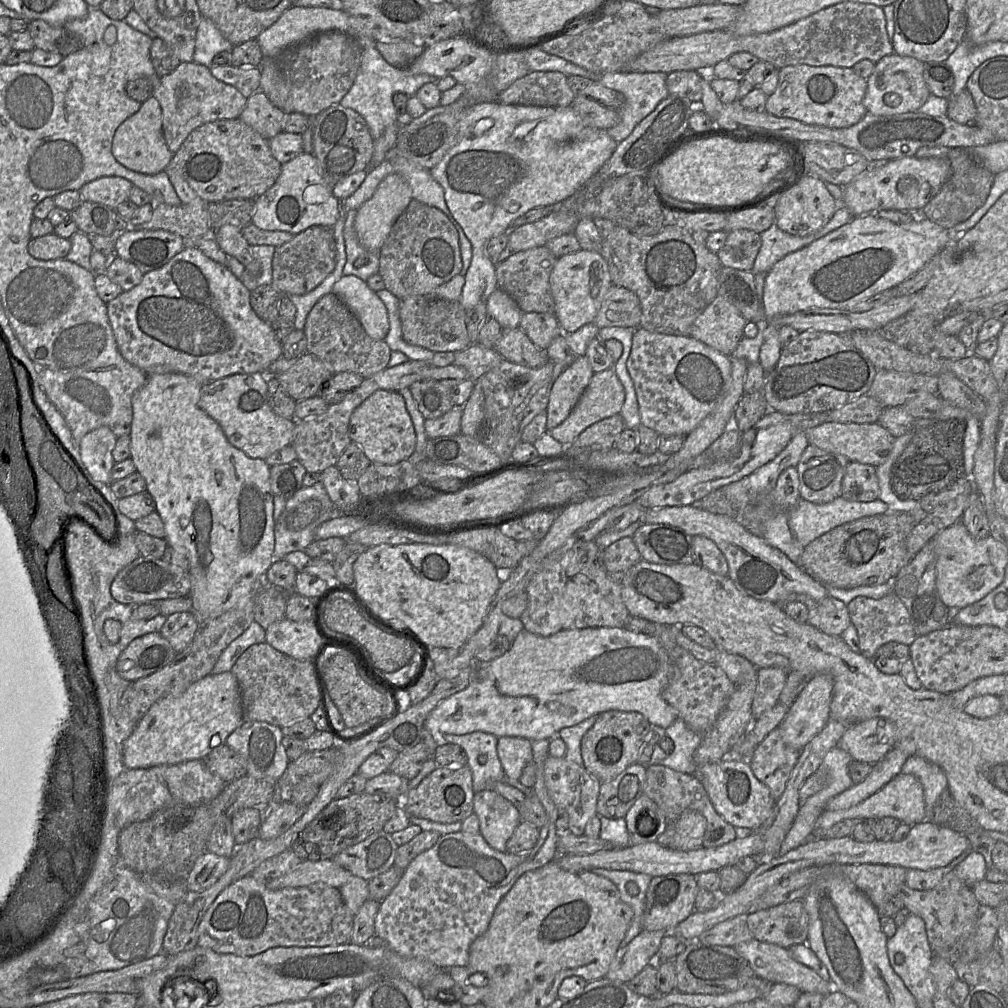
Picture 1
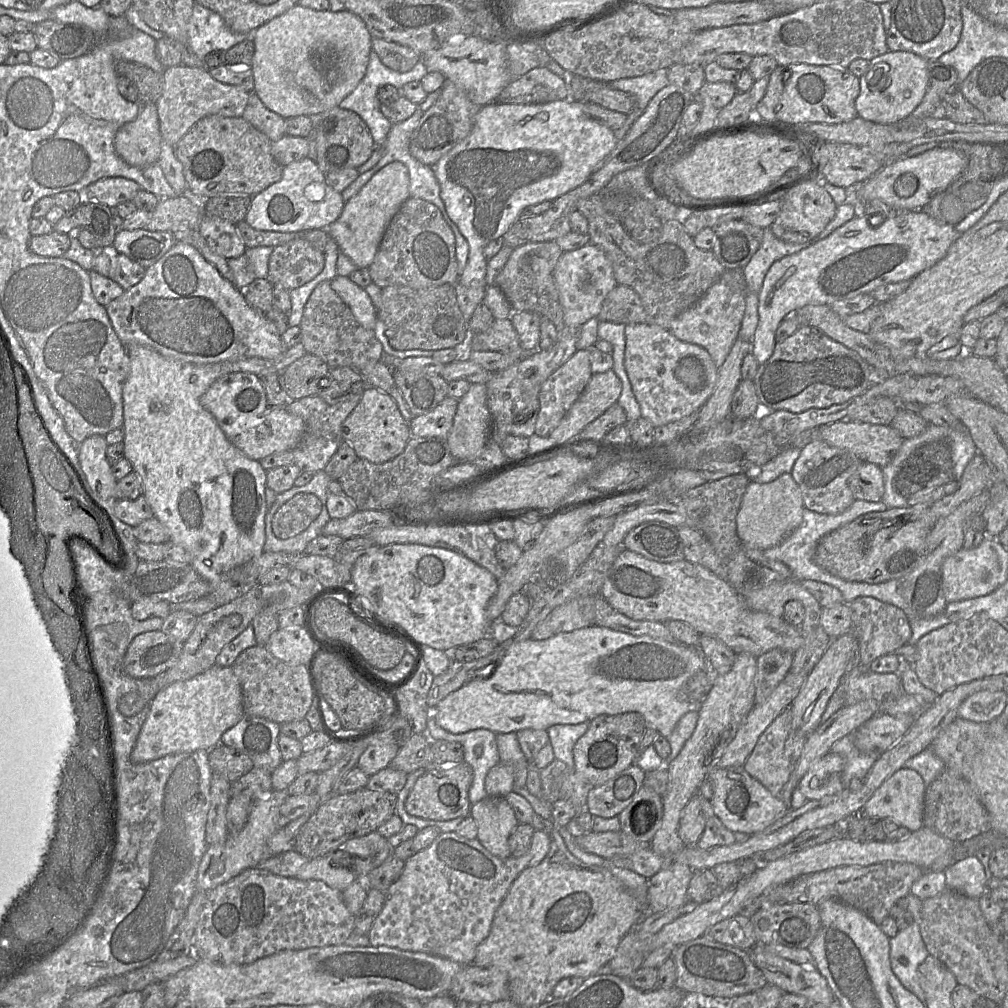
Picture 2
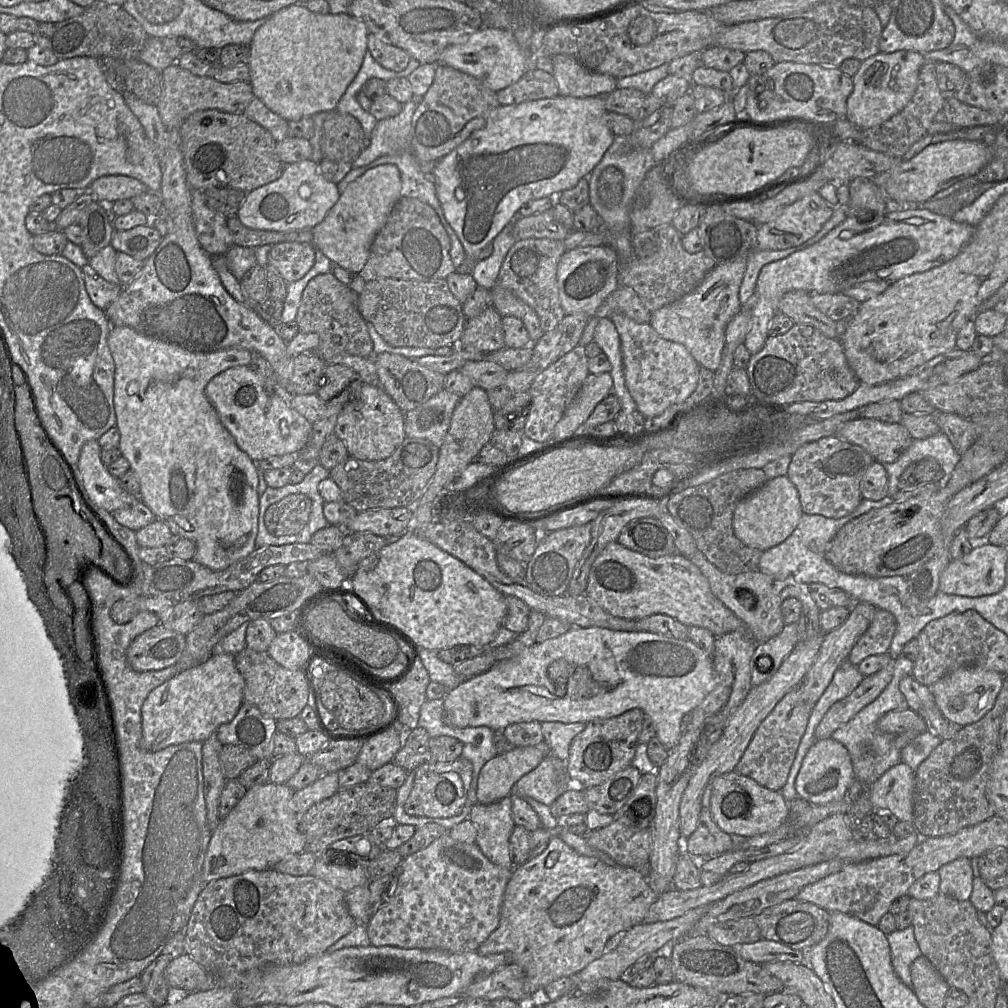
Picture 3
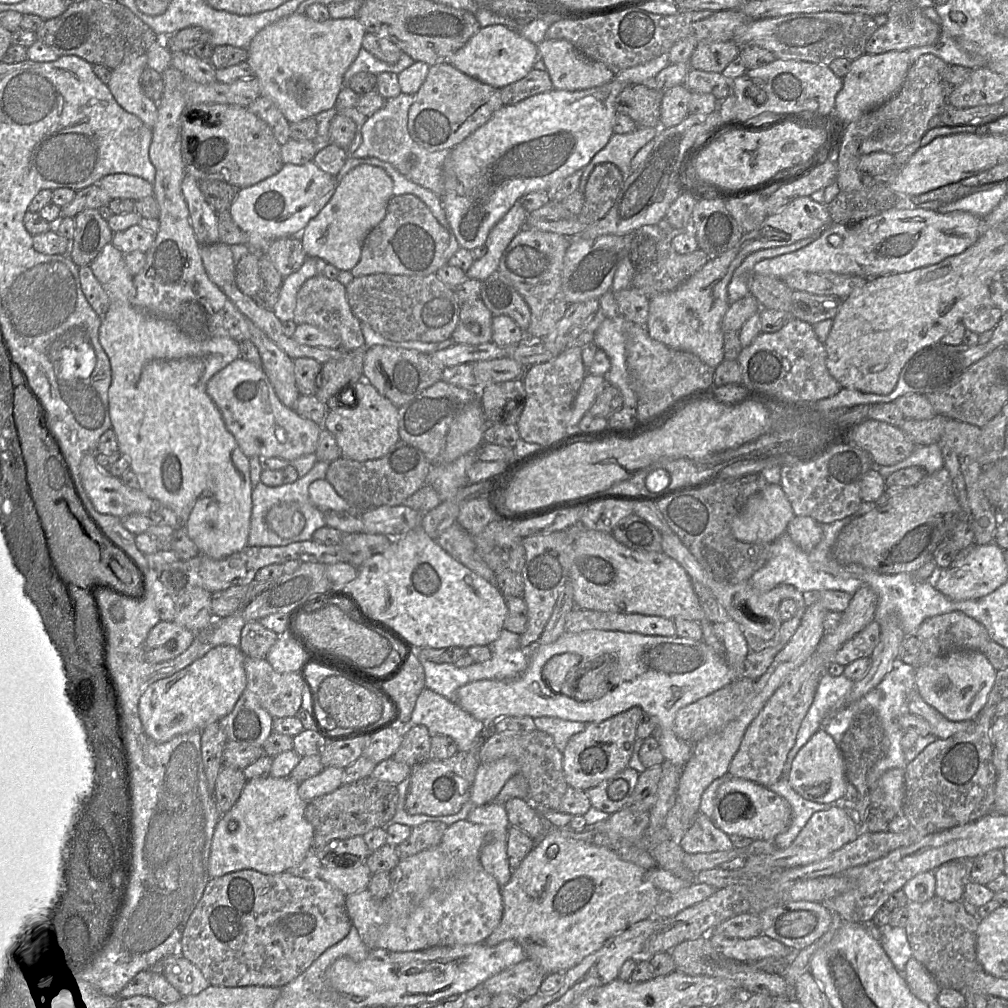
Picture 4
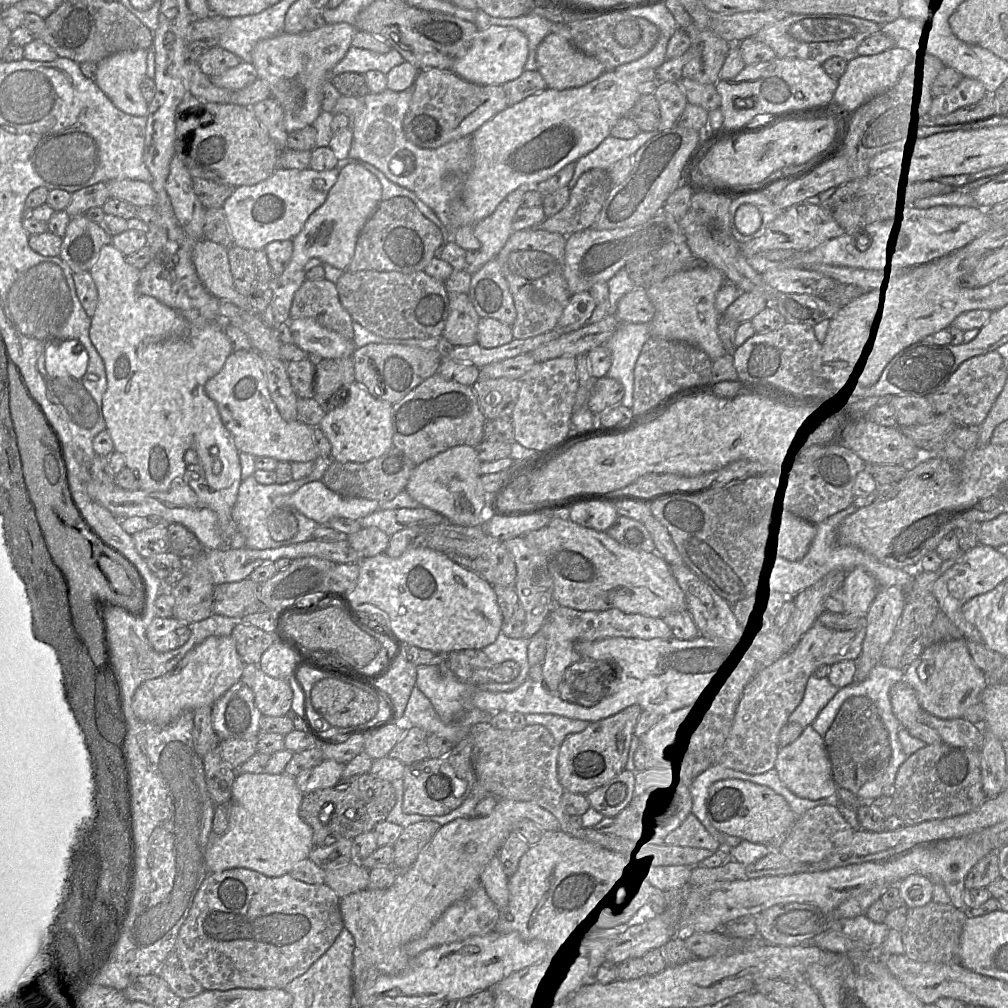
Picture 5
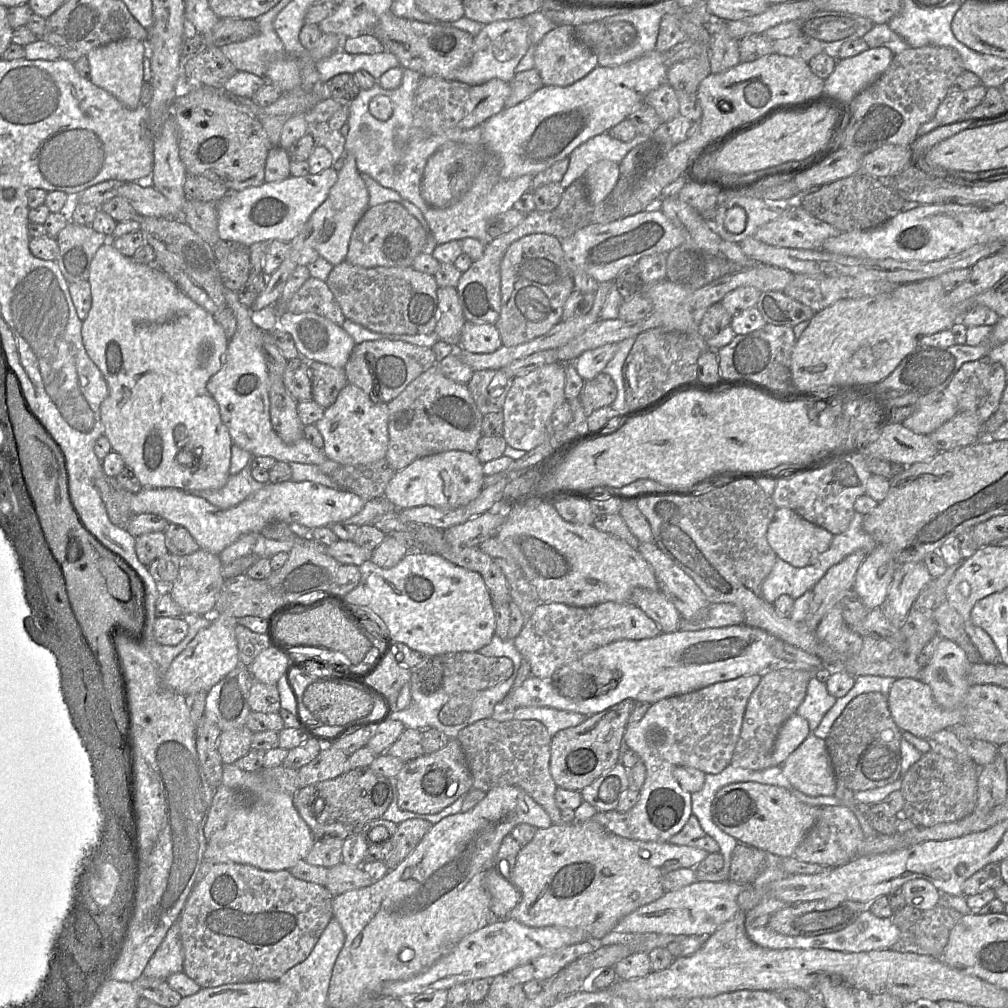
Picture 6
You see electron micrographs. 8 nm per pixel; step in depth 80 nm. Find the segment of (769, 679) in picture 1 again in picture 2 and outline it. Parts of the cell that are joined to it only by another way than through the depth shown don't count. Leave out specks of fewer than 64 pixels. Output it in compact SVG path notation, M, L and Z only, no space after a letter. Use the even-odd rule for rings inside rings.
M772 649L756 657L755 704L763 703L790 670L793 653Z

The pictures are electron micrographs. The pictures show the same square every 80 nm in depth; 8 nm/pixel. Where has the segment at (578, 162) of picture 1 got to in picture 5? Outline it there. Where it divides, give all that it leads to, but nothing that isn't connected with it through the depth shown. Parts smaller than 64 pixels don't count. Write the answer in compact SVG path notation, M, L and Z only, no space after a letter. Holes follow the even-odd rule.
M656 69L630 75L606 70L595 80L565 90L546 88L522 101L508 105L483 123L470 136L473 166L459 198L450 208L450 237L464 250L479 250L473 226L489 216L498 204L520 186L534 187L569 163L595 150L619 119L627 117L646 86L654 86Z

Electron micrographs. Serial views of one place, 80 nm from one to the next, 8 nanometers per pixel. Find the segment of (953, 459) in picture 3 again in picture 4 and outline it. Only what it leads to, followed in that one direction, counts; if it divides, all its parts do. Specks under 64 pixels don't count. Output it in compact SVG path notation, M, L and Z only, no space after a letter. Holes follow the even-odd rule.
M938 443L916 446L913 452L904 460L891 465L879 467L881 474L886 478L895 471L917 466L931 474L943 467L943 457Z

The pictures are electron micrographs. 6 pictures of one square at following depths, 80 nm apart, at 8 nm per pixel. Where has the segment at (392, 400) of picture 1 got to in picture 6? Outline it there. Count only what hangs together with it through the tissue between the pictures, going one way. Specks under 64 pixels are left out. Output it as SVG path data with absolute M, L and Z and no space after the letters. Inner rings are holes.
M347 383L339 392L336 401L324 410L323 418L314 425L323 437L322 450L328 459L346 466L365 465L385 458L389 442L388 417L387 403L372 401L361 388Z

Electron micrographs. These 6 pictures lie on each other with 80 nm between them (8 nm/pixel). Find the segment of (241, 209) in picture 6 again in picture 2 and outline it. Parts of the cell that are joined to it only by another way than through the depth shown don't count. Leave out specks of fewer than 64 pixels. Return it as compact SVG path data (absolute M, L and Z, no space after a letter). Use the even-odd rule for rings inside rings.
M305 157L283 166L281 179L252 196L245 221L257 230L298 232L327 229L341 214L344 201L328 183L315 160Z

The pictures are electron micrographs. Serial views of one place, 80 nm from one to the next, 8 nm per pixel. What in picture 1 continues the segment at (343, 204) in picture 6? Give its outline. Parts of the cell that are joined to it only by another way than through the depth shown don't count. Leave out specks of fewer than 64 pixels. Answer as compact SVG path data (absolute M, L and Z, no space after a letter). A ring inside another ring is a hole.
M397 173L387 175L379 183L371 198L356 210L354 228L360 244L369 251L379 252L394 222L412 199L411 188L401 175Z

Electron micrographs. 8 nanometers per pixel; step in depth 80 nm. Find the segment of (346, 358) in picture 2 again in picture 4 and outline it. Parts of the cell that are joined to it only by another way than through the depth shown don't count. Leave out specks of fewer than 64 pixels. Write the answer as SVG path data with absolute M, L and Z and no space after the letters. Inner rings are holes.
M318 274L309 278L297 293L293 321L297 325L310 324L334 334L340 341L340 348L353 351L365 348L365 340L360 327L361 321L353 314L346 296L346 287L339 281Z

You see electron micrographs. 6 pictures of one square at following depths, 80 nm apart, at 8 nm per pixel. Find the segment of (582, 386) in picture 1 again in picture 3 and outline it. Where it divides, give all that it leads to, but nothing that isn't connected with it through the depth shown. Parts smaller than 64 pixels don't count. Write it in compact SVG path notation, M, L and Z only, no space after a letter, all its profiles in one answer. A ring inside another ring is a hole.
M578 344L570 352L542 371L534 379L530 387L531 405L523 434L541 443L552 440L555 426L576 397L588 375L588 357L585 347L581 344Z

